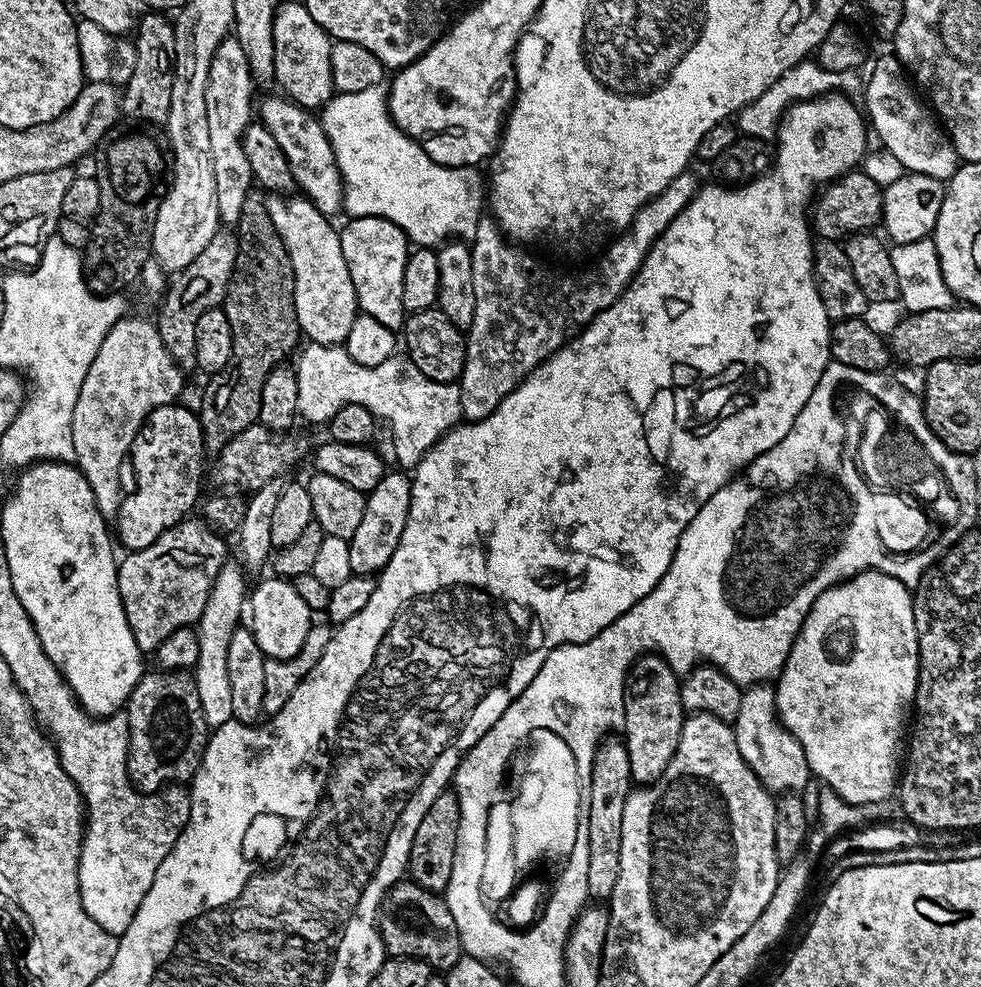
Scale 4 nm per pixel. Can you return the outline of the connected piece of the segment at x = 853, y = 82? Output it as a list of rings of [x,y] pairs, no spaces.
[[[801,62],[795,64],[790,70],[784,72],[782,78],[778,78],[775,84],[771,84],[766,92],[763,92],[748,104],[741,108],[735,117],[734,123],[745,137],[755,138],[761,142],[767,142],[768,139],[775,137],[778,132],[781,115],[788,111],[793,102],[802,100],[815,100],[817,96],[823,96],[833,90],[839,90],[844,94],[852,94],[861,87],[860,80],[855,71],[835,72],[834,70],[824,69],[817,62]]]

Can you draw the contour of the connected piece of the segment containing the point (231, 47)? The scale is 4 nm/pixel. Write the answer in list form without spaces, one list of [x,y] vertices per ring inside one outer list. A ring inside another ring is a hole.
[[[226,38],[218,46],[210,62],[210,74],[206,78],[206,122],[210,126],[210,154],[214,162],[214,186],[218,198],[218,214],[225,225],[232,226],[239,221],[242,214],[242,202],[246,194],[253,191],[254,177],[252,167],[246,158],[244,149],[244,131],[254,120],[254,102],[252,106],[252,71],[246,62],[246,50],[234,38]]]

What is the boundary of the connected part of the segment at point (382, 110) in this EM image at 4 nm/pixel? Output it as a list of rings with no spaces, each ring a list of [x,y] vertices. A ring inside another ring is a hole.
[[[381,85],[370,90],[341,92],[324,105],[318,119],[326,138],[333,147],[336,166],[344,181],[343,211],[349,217],[380,216],[394,222],[404,231],[413,245],[435,249],[455,238],[471,242],[478,230],[478,222],[486,208],[486,184],[480,181],[479,171],[467,168],[447,168],[434,162],[420,149],[416,141],[401,132],[388,115],[388,94]]]

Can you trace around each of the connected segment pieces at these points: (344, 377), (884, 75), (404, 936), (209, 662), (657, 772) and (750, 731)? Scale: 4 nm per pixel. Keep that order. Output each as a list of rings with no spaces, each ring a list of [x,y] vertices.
[[[307,343],[304,350],[301,349],[299,353],[300,360],[296,362],[296,377],[298,378],[298,412],[297,415],[308,422],[314,422],[316,424],[326,424],[332,420],[334,414],[338,412],[345,404],[362,404],[366,406],[371,413],[377,416],[377,419],[381,421],[390,420],[390,430],[392,432],[392,446],[394,448],[394,456],[398,460],[397,464],[401,469],[412,470],[420,463],[421,457],[425,455],[437,443],[437,441],[448,432],[449,429],[455,427],[463,419],[463,412],[461,410],[461,390],[459,383],[442,383],[434,382],[432,379],[426,378],[419,370],[418,366],[414,366],[414,362],[405,353],[397,352],[394,353],[386,362],[378,364],[378,366],[366,367],[362,364],[358,364],[352,360],[351,356],[346,352],[345,347],[339,345],[328,345],[328,344],[313,344]]]
[[[896,55],[878,57],[873,62],[872,73],[869,74],[868,80],[866,76],[866,83],[862,88],[862,108],[866,113],[867,123],[875,139],[876,136],[880,139],[877,141],[882,147],[890,150],[890,154],[894,154],[894,158],[902,162],[905,173],[930,174],[930,178],[947,182],[951,180],[962,161],[933,109],[921,99],[918,92],[916,97],[915,91],[917,92],[917,89],[910,83],[906,69]]]
[[[410,878],[401,879],[384,897],[378,927],[384,951],[389,957],[415,956],[417,960],[427,960],[436,970],[453,968],[460,961],[460,931],[454,922],[454,914],[450,914],[447,899],[426,891]]]
[[[225,563],[224,569],[212,583],[210,598],[198,621],[198,658],[194,665],[194,679],[198,690],[198,702],[202,702],[202,714],[209,729],[222,726],[232,719],[234,706],[230,699],[230,669],[226,666],[226,658],[230,650],[232,631],[241,623],[240,611],[245,611],[246,597],[250,592],[250,584],[244,579],[246,573],[239,563]]]
[[[658,654],[640,657],[624,680],[624,722],[622,739],[630,754],[630,774],[637,785],[653,784],[670,766],[686,719],[680,697],[681,677]]]
[[[767,683],[753,684],[742,691],[742,706],[734,721],[734,731],[738,742],[738,754],[754,770],[760,785],[773,794],[786,792],[803,793],[805,786],[813,779],[810,766],[806,762],[806,750],[785,730],[776,713],[776,689]]]

